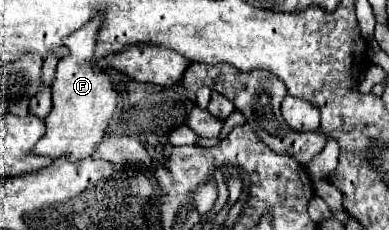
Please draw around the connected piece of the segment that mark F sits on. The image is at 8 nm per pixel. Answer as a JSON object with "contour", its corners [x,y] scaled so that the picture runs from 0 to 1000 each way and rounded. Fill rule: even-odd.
{"contour":[[[257,74],[237,83],[170,170],[180,239],[170,257],[154,257],[149,274],[144,343],[134,370],[134,483],[123,491],[123,509],[113,509],[118,578],[82,639],[82,665],[93,674],[129,691],[170,674],[180,700],[211,700],[242,665],[247,630],[272,578],[278,526],[298,483],[303,404],[278,326],[252,300],[252,274],[237,248],[242,178],[252,152],[252,83]]]}

